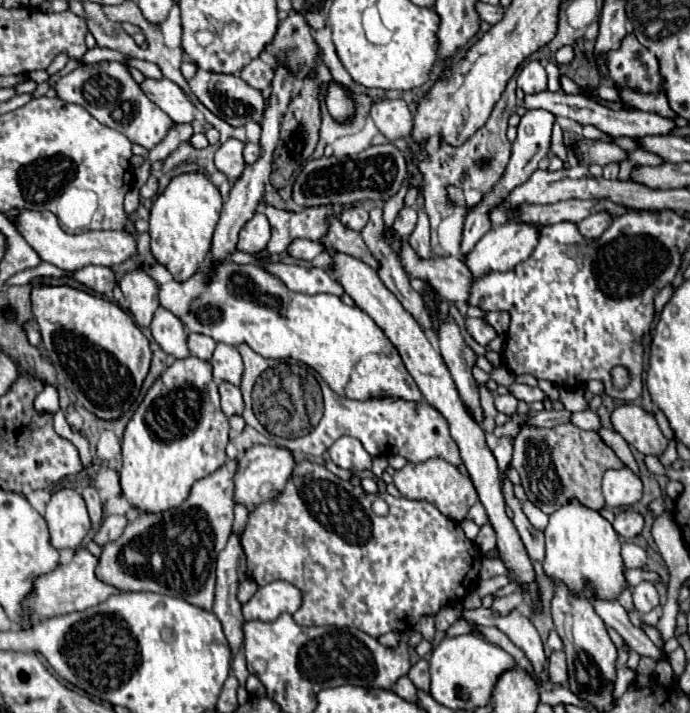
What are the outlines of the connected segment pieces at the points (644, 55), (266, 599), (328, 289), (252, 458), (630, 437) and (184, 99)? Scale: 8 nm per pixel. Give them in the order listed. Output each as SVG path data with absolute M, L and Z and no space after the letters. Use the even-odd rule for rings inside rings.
M632 34L624 38L618 50L608 52L606 60L608 74L604 78L612 80L616 86L628 86L642 92L660 90L662 78L658 74L658 60Z
M276 580L270 582L252 596L248 604L242 606L246 620L260 620L260 622L272 622L282 612L294 614L302 606L302 592L294 588L294 584Z
M262 264L268 272L278 276L292 292L302 294L334 294L340 296L344 290L342 286L322 268L316 266L300 266L300 264Z
M260 444L252 446L238 460L238 468L234 474L234 504L256 508L262 502L272 500L274 496L282 492L288 476L292 474L292 468L294 468L294 458L290 450L274 448L274 446L260 446Z
M620 406L612 412L612 424L624 440L642 454L662 456L668 448L668 438L660 432L656 420L638 406Z
M146 78L140 88L144 90L144 94L158 104L176 124L190 124L194 122L194 104L190 102L190 98L184 94L184 90L170 82L168 78L162 80L150 80Z

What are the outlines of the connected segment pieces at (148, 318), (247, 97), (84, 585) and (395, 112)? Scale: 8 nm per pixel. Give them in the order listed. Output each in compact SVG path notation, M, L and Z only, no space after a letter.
M134 270L120 280L120 288L124 292L124 298L130 304L128 310L132 312L136 324L148 328L152 322L152 316L158 308L156 282L144 270Z
M198 70L196 76L192 80L188 80L192 94L216 116L220 116L222 120L226 120L230 126L244 126L246 122L254 120L260 122L262 120L262 112L266 108L266 100L262 96L262 92L254 90L252 86L248 86L242 78L238 76L230 76L230 74L214 74L214 72L206 72L206 70Z
M78 548L74 558L64 564L64 566L58 566L56 570L52 570L50 574L46 576L40 576L34 584L34 592L30 598L26 598L24 606L26 606L26 612L30 614L30 618L34 622L38 622L40 618L52 618L52 616L62 616L62 614L70 614L70 612L82 612L86 608L92 608L92 606L98 606L102 604L108 596L112 594L118 594L120 590L114 588L112 584L106 584L102 580L98 580L96 576L96 568L98 568L98 558L86 550L86 548Z
M384 98L376 102L370 110L370 116L378 130L388 138L396 140L412 132L412 114L408 110L408 104L400 98Z

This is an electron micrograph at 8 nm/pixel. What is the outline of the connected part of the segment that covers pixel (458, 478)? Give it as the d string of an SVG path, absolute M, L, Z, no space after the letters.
M432 458L432 460L420 462L420 464L408 462L402 470L398 470L394 474L394 484L402 496L406 496L410 500L426 500L426 502L434 504L444 516L448 516L456 522L464 520L470 506L474 506L478 502L478 494L474 492L474 484L470 484L470 476L462 474L456 466L446 464L446 460L442 460L442 458Z

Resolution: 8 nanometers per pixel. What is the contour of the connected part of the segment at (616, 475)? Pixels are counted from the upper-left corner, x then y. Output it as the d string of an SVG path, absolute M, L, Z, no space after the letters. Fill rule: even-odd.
M628 468L608 470L602 480L602 492L608 508L630 508L642 498L642 482Z

